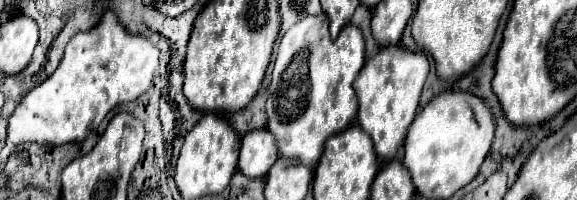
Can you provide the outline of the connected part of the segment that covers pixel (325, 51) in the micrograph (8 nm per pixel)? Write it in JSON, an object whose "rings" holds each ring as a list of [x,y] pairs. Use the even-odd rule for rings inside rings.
{"rings":[[[305,16],[279,42],[273,82],[267,98],[267,130],[275,136],[279,156],[315,168],[329,136],[355,122],[357,96],[353,80],[365,62],[365,40],[359,28],[345,26],[337,40],[327,40],[327,16]]]}

